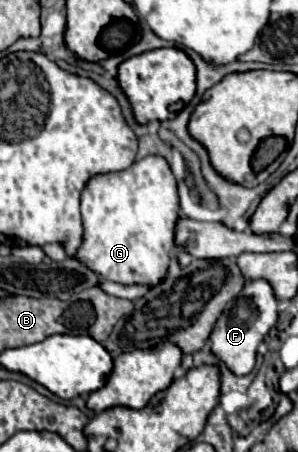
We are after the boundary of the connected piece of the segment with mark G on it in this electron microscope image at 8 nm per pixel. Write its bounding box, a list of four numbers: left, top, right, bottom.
[74,156,178,286]

